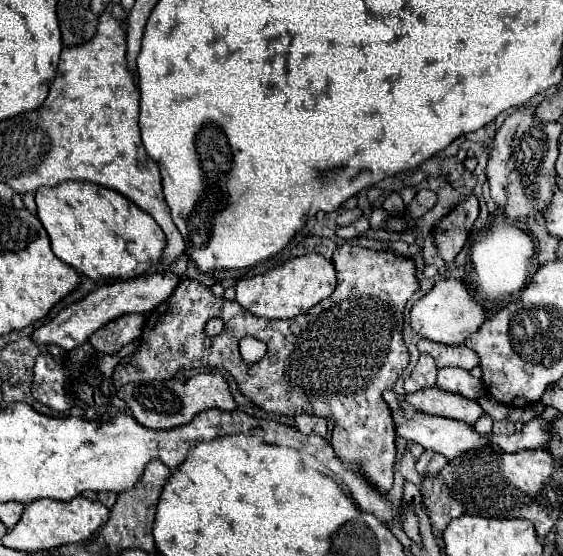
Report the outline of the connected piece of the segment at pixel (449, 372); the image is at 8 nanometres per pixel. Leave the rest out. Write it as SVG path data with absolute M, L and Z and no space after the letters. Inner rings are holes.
M442 367L438 371L436 385L440 389L444 389L444 391L460 393L460 395L470 397L470 399L478 399L478 397L482 397L486 393L482 381L476 379L476 377L472 377L462 367Z

